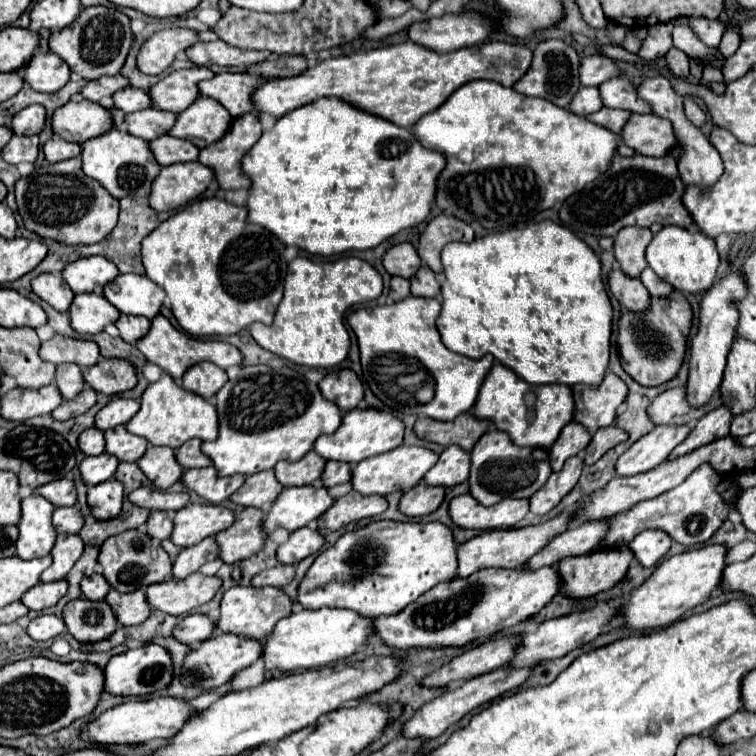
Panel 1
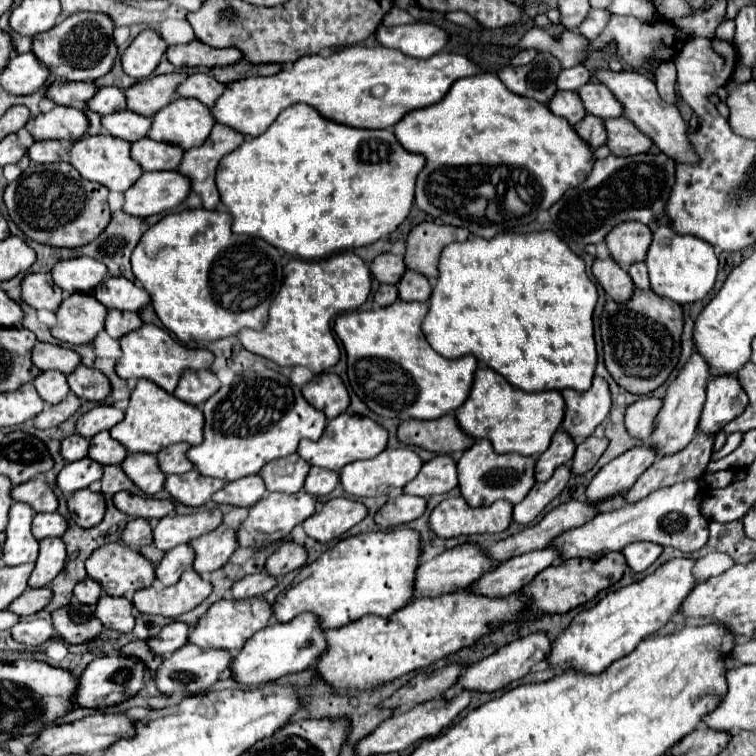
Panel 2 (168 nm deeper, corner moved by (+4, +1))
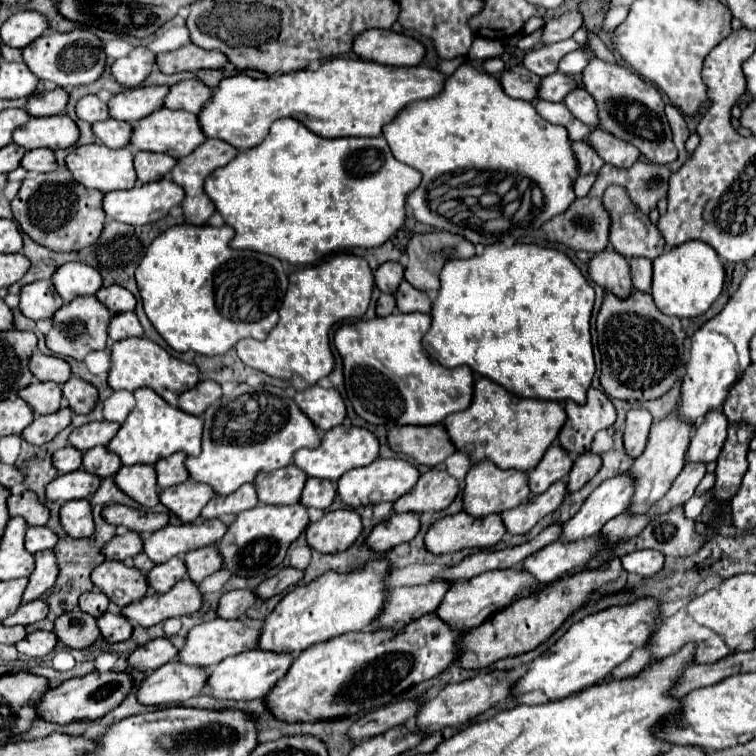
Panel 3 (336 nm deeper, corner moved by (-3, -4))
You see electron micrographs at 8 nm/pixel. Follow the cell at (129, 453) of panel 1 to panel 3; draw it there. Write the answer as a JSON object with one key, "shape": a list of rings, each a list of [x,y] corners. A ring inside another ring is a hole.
{"shape":[[[95,446],[83,454],[83,470],[91,472],[99,478],[113,476],[119,468],[121,468],[119,458],[111,452],[107,452],[105,446]]]}

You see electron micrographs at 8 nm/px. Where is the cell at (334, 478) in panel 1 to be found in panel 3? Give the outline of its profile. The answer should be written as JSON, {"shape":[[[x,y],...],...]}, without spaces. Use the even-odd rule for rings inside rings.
{"shape":[[[307,478],[305,488],[303,488],[303,494],[301,494],[301,504],[305,508],[325,510],[325,508],[331,506],[331,502],[335,500],[335,496],[337,496],[337,490],[335,490],[335,484],[333,482]]]}

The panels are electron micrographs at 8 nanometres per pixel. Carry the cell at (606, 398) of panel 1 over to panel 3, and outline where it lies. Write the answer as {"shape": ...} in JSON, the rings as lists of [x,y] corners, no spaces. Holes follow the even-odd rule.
{"shape":[[[589,388],[587,402],[583,406],[575,402],[565,402],[567,420],[559,432],[559,446],[565,448],[573,458],[589,452],[593,436],[609,428],[615,422],[615,406],[597,388]]]}

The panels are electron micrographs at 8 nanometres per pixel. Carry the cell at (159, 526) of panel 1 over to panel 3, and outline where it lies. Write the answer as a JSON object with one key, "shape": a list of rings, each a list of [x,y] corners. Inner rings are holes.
{"shape":[[[125,532],[123,536],[115,536],[113,540],[109,540],[109,544],[105,544],[105,548],[101,548],[101,554],[105,554],[105,558],[109,558],[109,560],[123,562],[127,558],[133,558],[141,550],[143,550],[141,536],[137,532]]]}

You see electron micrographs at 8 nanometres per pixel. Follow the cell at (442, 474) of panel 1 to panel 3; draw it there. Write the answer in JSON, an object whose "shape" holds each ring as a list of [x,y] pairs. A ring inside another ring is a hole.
{"shape":[[[429,470],[419,476],[413,490],[393,502],[393,512],[441,512],[457,496],[457,480],[445,470]]]}

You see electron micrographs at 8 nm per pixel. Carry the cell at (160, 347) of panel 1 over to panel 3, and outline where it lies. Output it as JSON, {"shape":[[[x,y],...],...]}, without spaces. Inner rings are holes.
{"shape":[[[125,338],[111,346],[111,368],[107,382],[113,390],[137,390],[137,388],[151,388],[155,390],[165,402],[171,406],[177,404],[177,396],[189,388],[195,388],[199,382],[199,370],[191,364],[185,364],[171,354],[167,354],[161,346],[147,338]]]}

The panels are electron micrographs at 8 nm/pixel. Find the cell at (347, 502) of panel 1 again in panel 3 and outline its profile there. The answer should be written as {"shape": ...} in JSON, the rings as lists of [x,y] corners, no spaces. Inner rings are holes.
{"shape":[[[355,510],[325,512],[325,516],[307,526],[307,544],[323,554],[335,554],[347,550],[361,534],[361,518]]]}

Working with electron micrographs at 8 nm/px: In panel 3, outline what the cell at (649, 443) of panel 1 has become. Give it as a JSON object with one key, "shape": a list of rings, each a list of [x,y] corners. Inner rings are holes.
{"shape":[[[625,474],[605,480],[595,492],[583,502],[579,512],[563,524],[561,542],[577,542],[599,534],[599,530],[611,518],[623,514],[633,494],[633,480]]]}

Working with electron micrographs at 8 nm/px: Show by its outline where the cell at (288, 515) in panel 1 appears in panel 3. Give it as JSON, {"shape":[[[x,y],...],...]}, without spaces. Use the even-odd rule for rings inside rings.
{"shape":[[[259,504],[251,510],[241,512],[227,528],[227,534],[217,544],[219,554],[223,558],[223,568],[227,568],[235,576],[245,576],[245,578],[267,574],[269,570],[277,568],[283,562],[289,544],[299,538],[299,534],[305,530],[307,524],[309,516],[307,510],[301,508],[301,504],[295,506]]]}

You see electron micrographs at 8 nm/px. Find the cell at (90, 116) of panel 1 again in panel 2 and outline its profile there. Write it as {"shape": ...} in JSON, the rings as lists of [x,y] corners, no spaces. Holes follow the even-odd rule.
{"shape":[[[54,107],[48,113],[40,113],[38,117],[32,117],[26,125],[26,129],[32,133],[36,141],[44,139],[66,139],[66,141],[78,141],[88,133],[90,121],[84,111],[74,107]]]}

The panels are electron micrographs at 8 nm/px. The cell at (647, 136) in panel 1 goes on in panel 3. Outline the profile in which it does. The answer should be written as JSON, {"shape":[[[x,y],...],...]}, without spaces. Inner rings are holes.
{"shape":[[[593,130],[585,142],[591,144],[591,148],[603,158],[603,162],[617,168],[629,168],[639,158],[637,148],[633,148],[633,144],[623,142],[603,130]]]}

